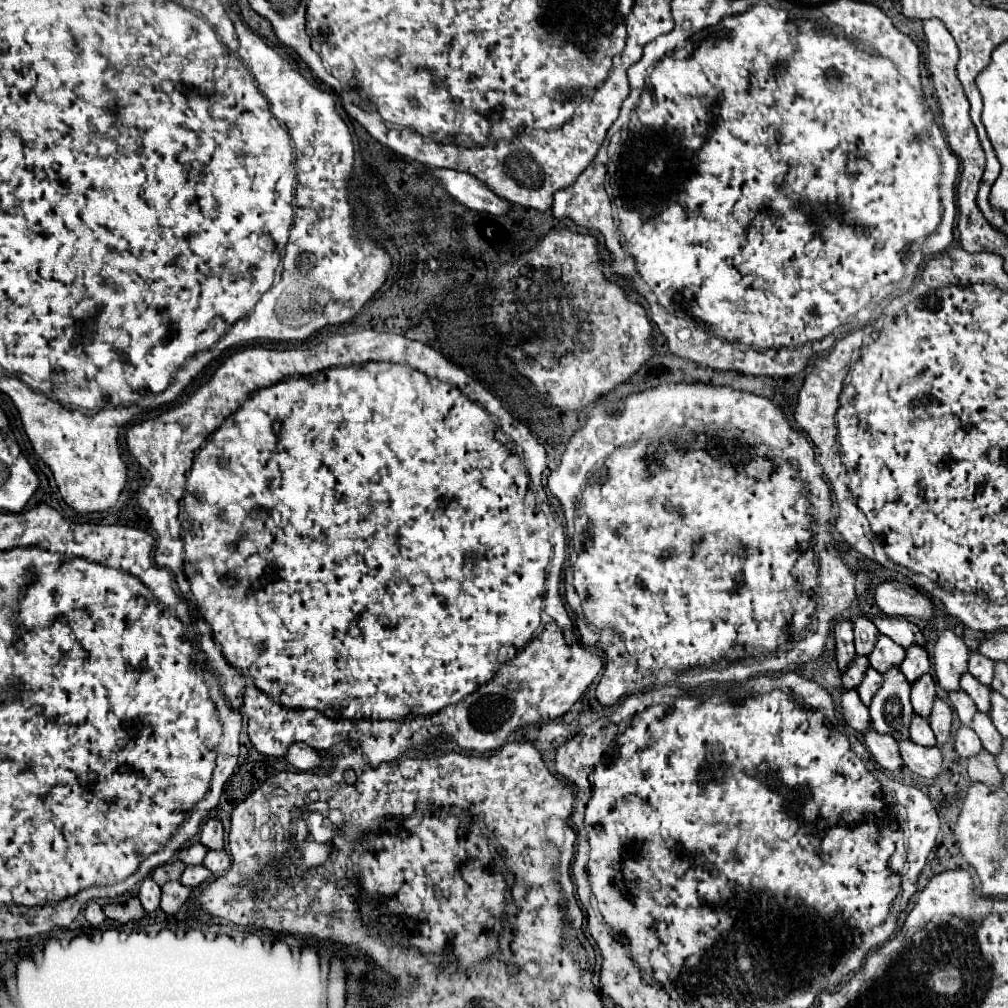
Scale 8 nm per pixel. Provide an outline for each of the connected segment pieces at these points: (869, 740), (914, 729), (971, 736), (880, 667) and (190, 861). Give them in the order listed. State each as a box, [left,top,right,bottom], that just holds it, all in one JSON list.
[[863,725,903,769],[909,713,937,747],[955,725,983,757],[869,635,905,671],[177,841,207,865]]

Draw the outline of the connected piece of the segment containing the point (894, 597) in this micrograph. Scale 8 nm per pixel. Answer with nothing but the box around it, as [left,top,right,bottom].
[873,581,933,619]

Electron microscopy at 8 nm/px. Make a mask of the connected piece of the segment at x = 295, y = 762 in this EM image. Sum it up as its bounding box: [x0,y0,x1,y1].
[285,743,321,771]

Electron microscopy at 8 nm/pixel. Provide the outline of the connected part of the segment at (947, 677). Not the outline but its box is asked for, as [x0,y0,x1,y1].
[933,631,969,691]

